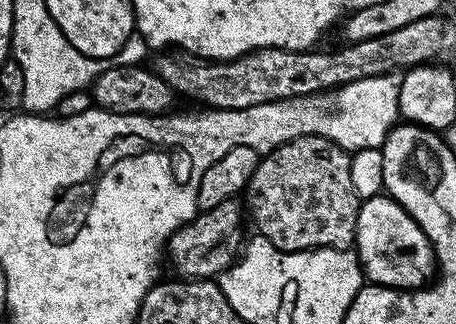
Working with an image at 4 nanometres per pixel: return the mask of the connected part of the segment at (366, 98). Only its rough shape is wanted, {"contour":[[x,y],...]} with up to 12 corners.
{"contour":[[402,75],[296,97],[294,127],[348,153],[381,149]]}

